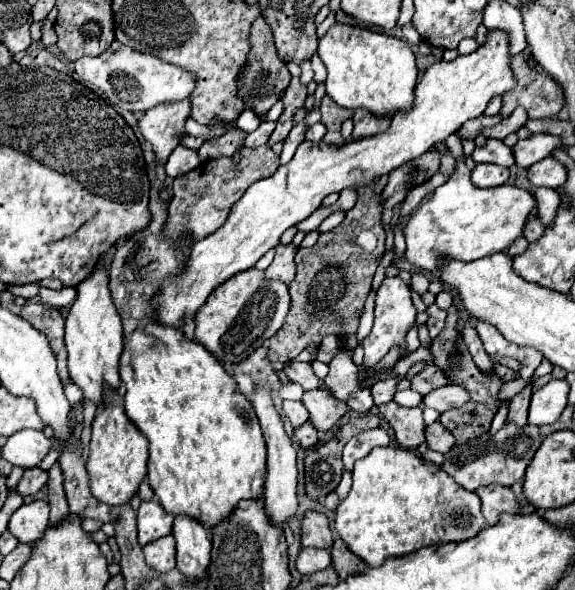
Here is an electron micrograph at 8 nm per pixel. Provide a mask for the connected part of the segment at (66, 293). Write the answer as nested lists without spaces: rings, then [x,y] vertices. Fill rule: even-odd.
[[[67,286],[67,288],[61,288],[61,290],[49,290],[49,288],[41,288],[39,290],[39,298],[43,304],[49,304],[49,306],[57,306],[57,308],[65,308],[69,306],[73,300],[75,300],[75,288]]]

